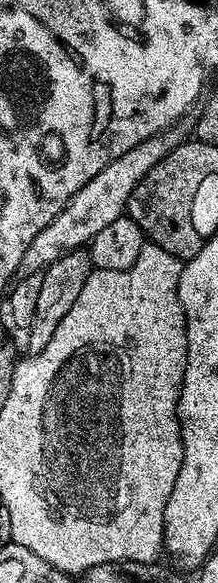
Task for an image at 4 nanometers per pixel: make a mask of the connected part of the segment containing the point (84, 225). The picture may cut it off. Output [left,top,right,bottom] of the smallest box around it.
[21,127,184,274]

